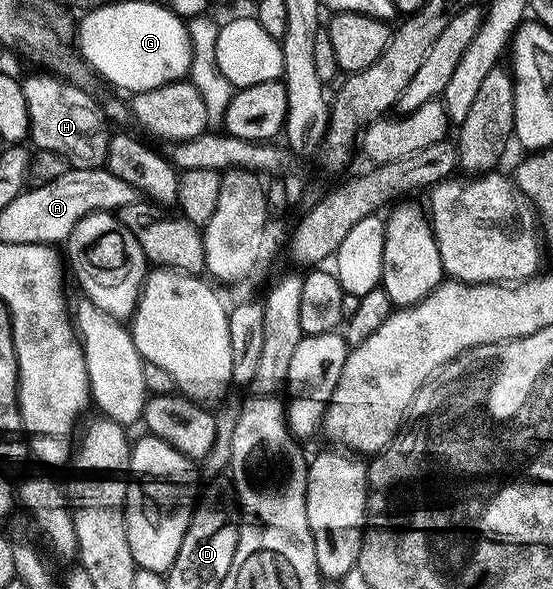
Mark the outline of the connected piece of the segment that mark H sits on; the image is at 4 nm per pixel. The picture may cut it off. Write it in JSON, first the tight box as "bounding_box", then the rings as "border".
{"bounding_box":[22,74,112,169],"border":[[[53,74],[38,75],[42,76],[30,76],[22,80],[24,98],[28,102],[33,147],[38,152],[51,152],[68,158],[71,169],[106,168],[112,125],[106,119],[101,103]]]}

